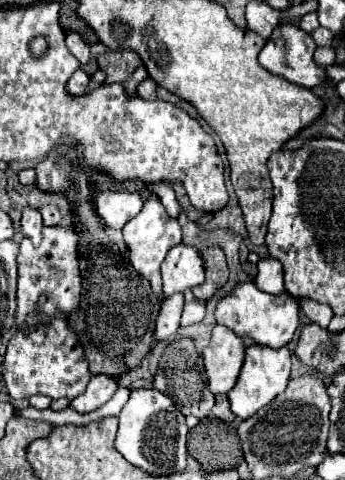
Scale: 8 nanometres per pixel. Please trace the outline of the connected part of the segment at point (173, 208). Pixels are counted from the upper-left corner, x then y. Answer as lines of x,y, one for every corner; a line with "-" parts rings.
147,183
147,187
159,195
163,207
167,209
167,215
171,215
171,219
179,219
181,209
179,209
179,203
175,199
171,185
167,185
167,183

